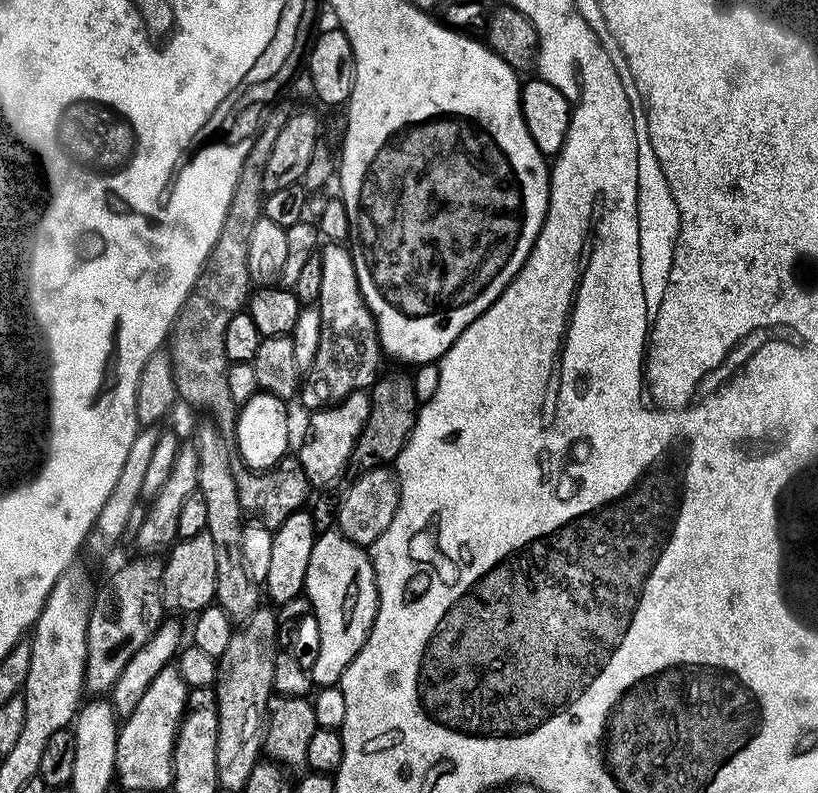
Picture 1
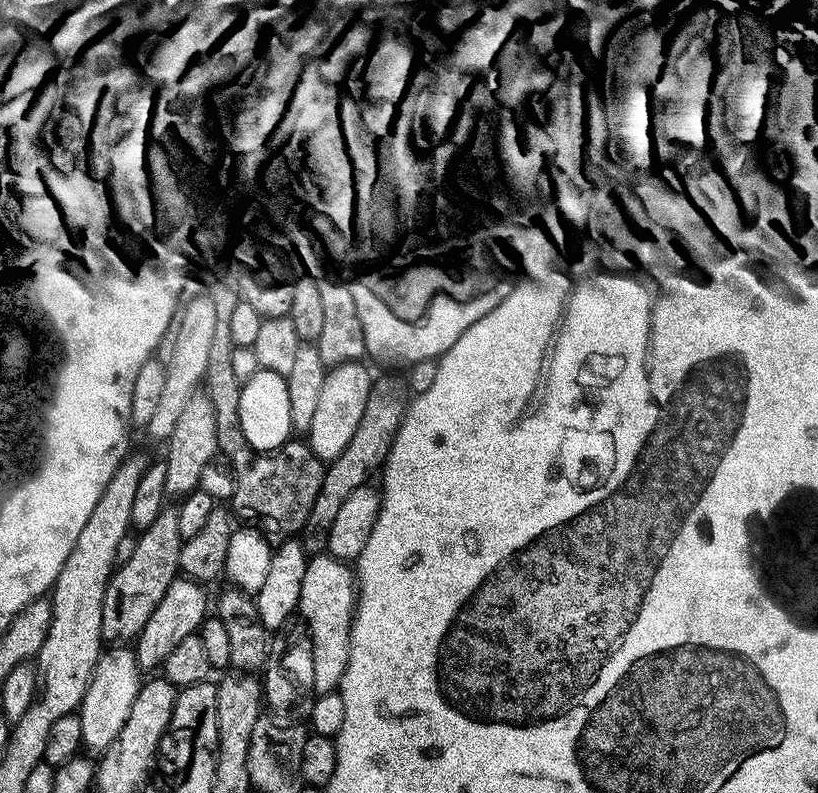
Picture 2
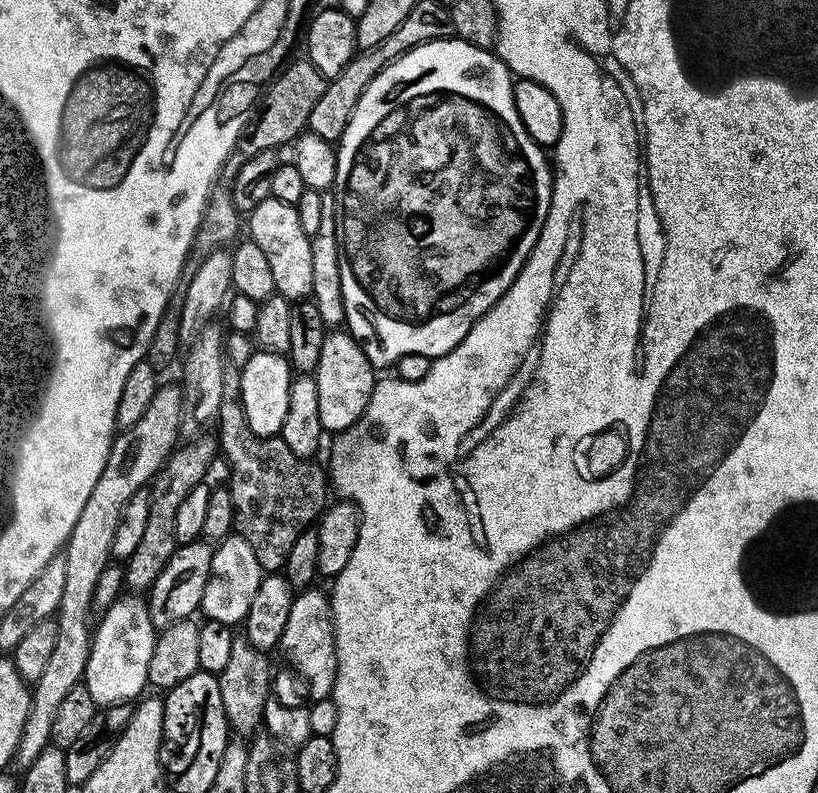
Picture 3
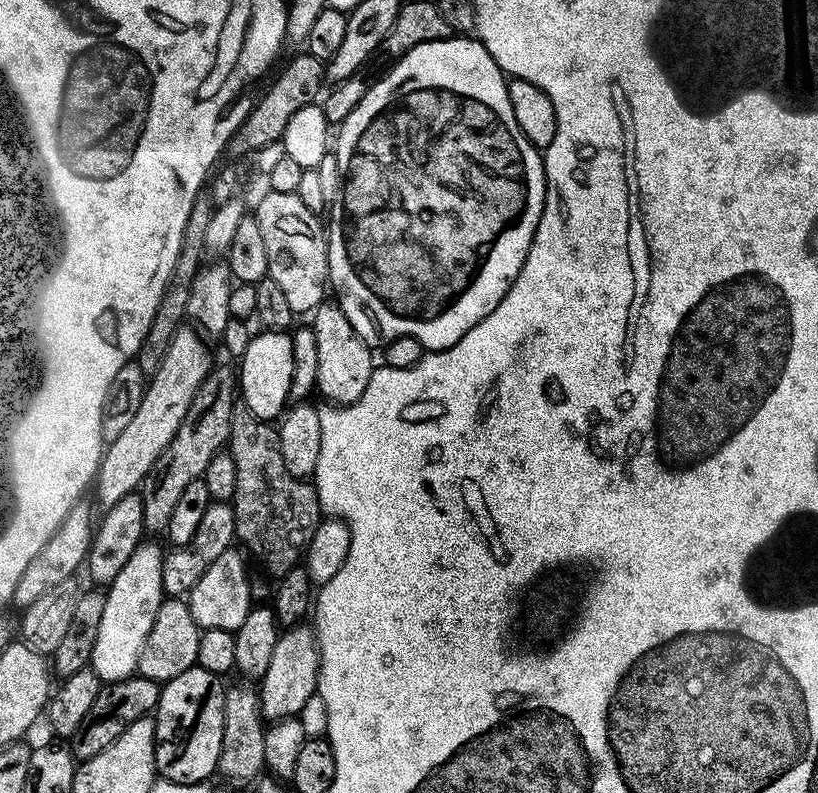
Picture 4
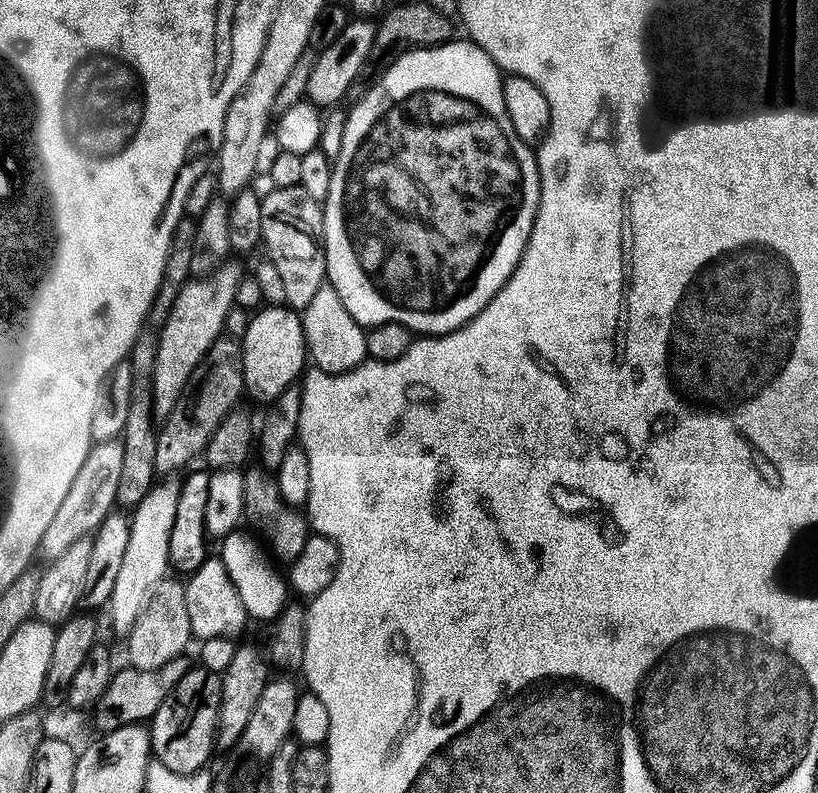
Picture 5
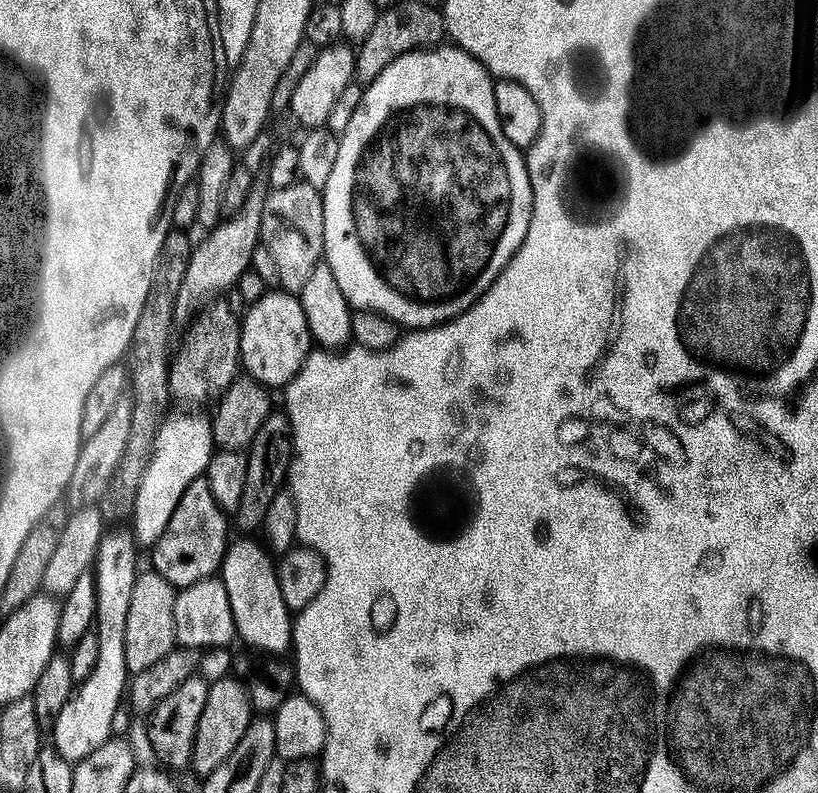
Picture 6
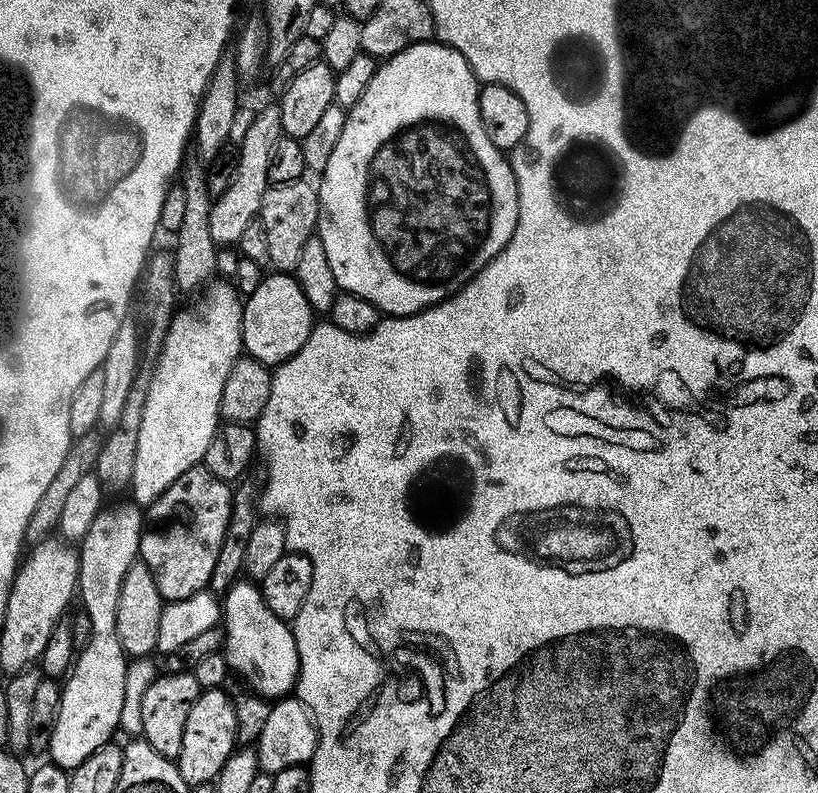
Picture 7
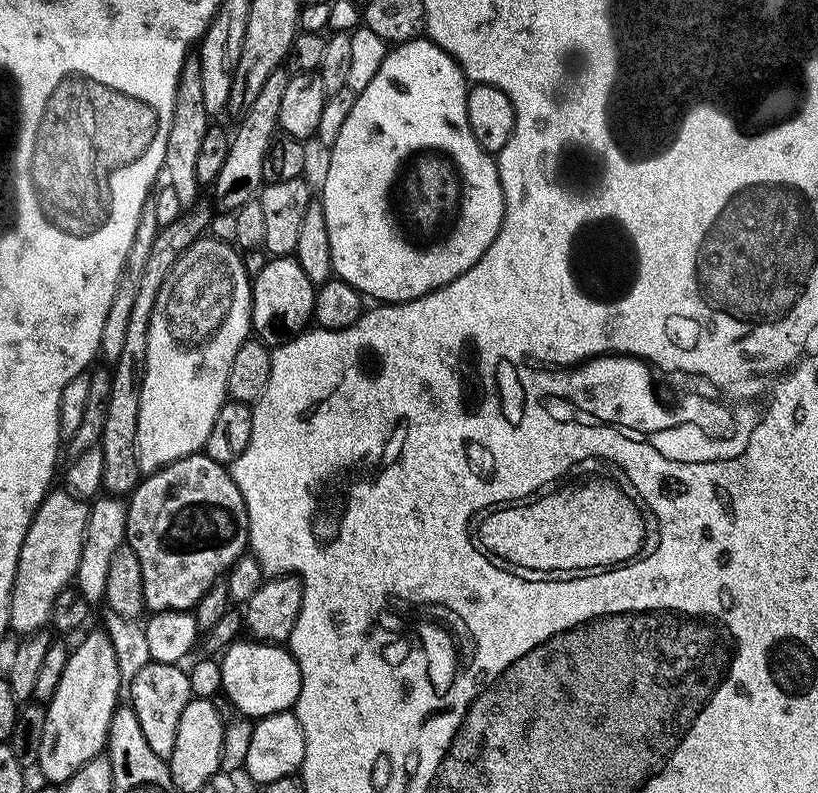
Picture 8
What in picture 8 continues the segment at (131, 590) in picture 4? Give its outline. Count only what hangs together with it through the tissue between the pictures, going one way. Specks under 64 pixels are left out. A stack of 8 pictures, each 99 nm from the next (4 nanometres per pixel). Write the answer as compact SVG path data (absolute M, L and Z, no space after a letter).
M201 238L176 257L176 265L171 274L160 287L154 302L154 310L148 319L148 333L146 334L146 354L142 361L142 375L140 377L140 405L138 406L137 422L137 464L141 473L157 472L165 468L170 462L178 458L186 458L203 449L206 438L210 434L210 426L214 426L214 418L218 418L218 410L226 402L228 396L227 379L230 376L231 363L234 354L242 346L244 340L249 339L252 332L252 281L246 274L246 266L242 266L242 255L231 243L213 238Z

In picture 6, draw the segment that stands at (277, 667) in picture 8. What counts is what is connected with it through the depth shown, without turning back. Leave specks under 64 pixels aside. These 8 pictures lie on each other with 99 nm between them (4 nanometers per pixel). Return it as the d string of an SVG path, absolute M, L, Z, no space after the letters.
M240 538L229 543L224 562L218 569L226 592L230 594L230 608L234 614L237 637L252 648L261 648L264 654L284 654L292 646L293 613L282 600L282 586L278 584L276 564L269 549L259 539Z

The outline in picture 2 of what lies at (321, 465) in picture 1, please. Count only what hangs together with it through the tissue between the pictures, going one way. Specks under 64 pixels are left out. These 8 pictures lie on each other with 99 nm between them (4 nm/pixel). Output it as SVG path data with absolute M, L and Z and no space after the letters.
M341 362L325 371L322 395L318 397L318 407L306 433L306 442L319 460L330 462L338 458L338 454L346 450L350 438L354 438L354 430L358 430L358 421L362 418L362 410L366 410L366 398L370 398L374 379L373 373L368 373L362 365L360 362Z

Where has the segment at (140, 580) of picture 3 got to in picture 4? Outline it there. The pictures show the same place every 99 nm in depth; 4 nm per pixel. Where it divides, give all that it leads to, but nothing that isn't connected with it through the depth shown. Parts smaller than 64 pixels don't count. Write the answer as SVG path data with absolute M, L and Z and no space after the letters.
M213 367L198 386L190 410L186 410L186 418L182 418L182 426L178 426L178 434L174 434L170 446L166 446L142 485L144 527L149 533L163 533L167 529L182 490L186 490L190 482L201 479L206 466L210 466L212 459L227 445L232 407L238 403L237 392L237 373L228 368Z

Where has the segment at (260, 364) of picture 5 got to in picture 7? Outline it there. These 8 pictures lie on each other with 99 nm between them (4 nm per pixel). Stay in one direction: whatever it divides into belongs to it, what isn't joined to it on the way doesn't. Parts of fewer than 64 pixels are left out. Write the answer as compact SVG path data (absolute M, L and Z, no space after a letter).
M279 270L265 275L258 290L246 297L243 306L244 317L240 331L242 348L247 355L262 364L275 366L286 362L291 356L298 354L306 338L310 338L314 327L314 313L310 302L306 302L306 294L295 275Z

